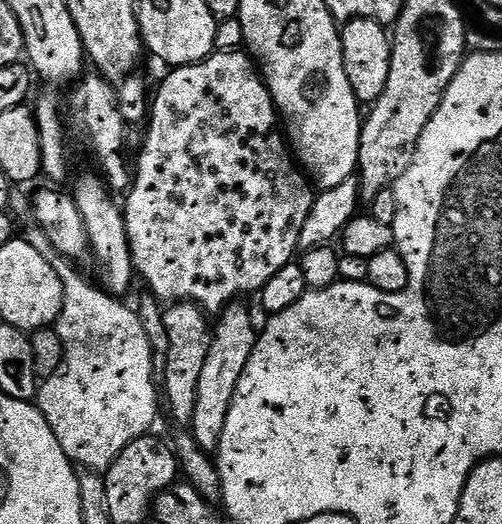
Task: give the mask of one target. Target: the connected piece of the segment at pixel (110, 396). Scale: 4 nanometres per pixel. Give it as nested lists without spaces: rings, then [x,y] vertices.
[[[43,246],[42,252],[48,265],[56,269],[60,285],[64,285],[64,309],[56,324],[64,345],[64,361],[61,369],[39,386],[36,406],[48,421],[52,433],[56,433],[56,441],[60,441],[60,449],[64,449],[71,463],[88,471],[104,473],[112,461],[116,461],[116,457],[120,457],[132,441],[147,434],[158,419],[160,387],[154,378],[154,350],[148,341],[148,333],[144,333],[142,319],[133,306],[125,307],[121,298],[111,295],[101,286],[93,287],[74,268],[77,267],[75,260],[56,253],[54,247]]]

